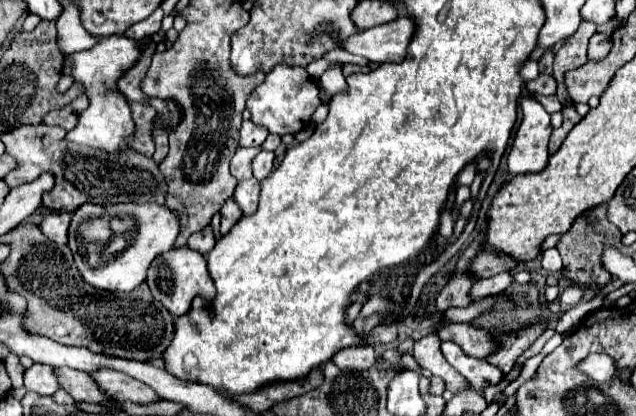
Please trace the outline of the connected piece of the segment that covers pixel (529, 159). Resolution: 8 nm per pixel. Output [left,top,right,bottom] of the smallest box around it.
[507,97,553,175]

